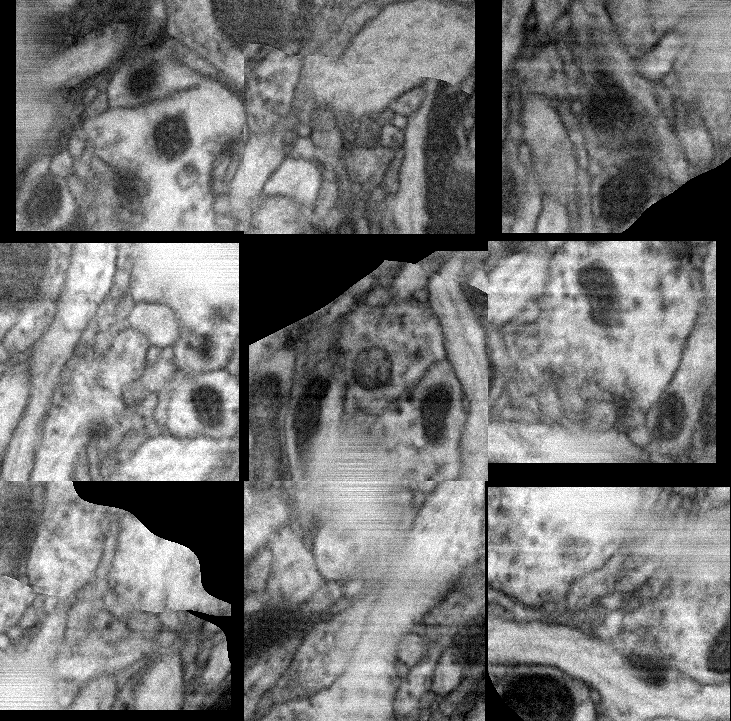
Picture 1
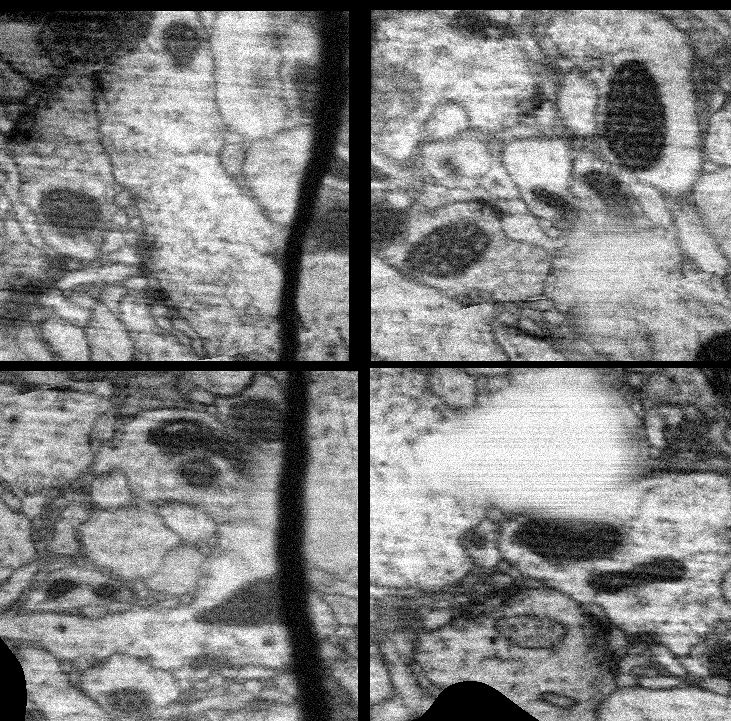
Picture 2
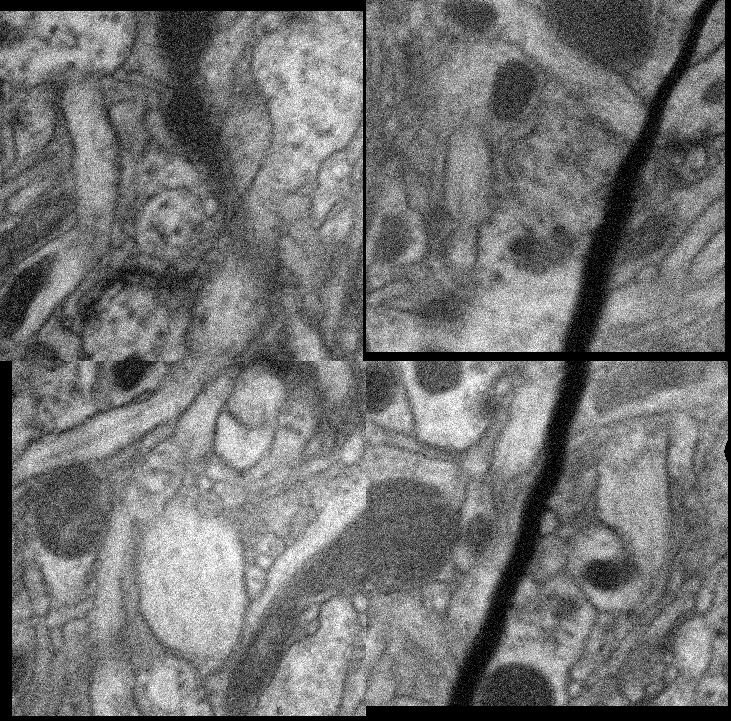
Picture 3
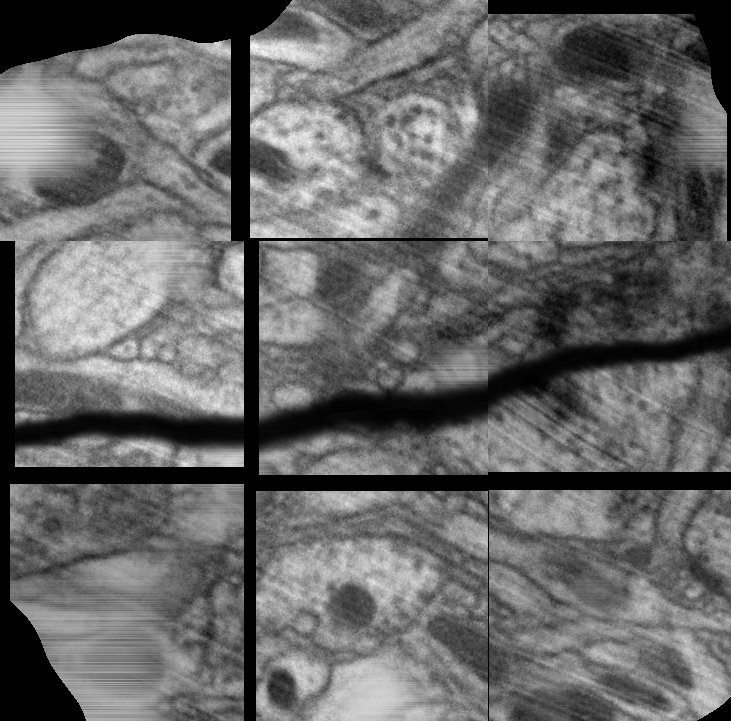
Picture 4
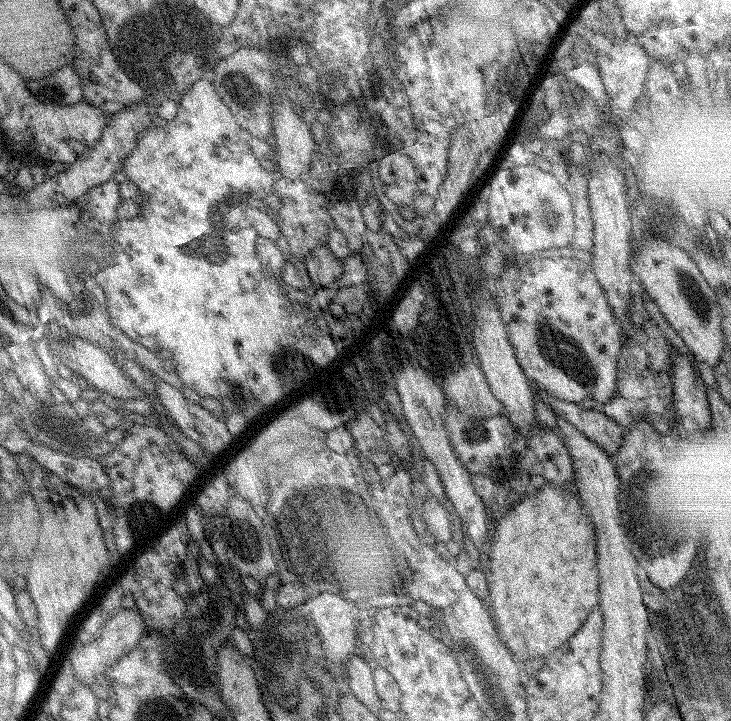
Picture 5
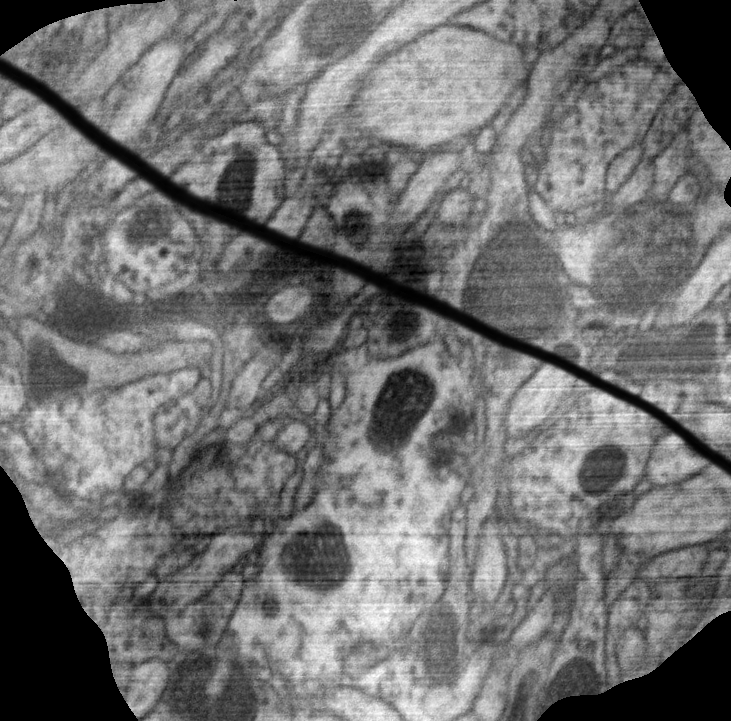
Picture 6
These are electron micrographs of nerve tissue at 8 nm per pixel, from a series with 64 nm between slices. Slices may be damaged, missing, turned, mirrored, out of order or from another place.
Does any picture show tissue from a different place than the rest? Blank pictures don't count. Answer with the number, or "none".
2

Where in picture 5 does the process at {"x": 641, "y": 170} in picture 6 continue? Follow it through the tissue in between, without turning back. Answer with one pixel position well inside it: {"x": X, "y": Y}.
{"x": 361, "y": 676}

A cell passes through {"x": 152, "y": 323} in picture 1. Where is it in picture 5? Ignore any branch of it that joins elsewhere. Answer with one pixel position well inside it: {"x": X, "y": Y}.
{"x": 122, "y": 634}

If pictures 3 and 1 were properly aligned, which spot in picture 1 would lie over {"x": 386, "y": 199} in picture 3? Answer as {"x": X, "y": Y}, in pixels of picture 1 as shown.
{"x": 480, "y": 713}

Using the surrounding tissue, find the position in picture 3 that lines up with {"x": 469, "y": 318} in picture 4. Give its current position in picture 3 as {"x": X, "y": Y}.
{"x": 352, "y": 269}

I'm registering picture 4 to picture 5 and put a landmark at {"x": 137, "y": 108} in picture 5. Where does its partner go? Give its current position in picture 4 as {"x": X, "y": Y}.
{"x": 703, "y": 449}

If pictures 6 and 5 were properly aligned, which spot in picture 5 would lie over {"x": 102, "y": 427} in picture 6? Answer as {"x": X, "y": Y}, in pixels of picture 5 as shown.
{"x": 458, "y": 89}

